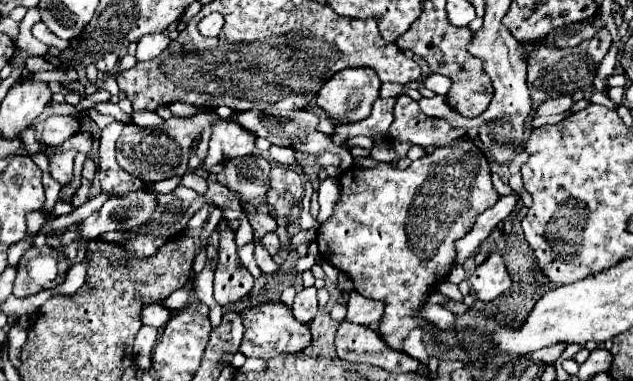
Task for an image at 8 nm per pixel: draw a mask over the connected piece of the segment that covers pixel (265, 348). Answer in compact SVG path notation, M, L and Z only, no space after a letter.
M263 303L255 309L245 309L241 313L243 325L245 325L245 337L241 343L241 353L245 357L259 357L259 359L271 359L279 353L299 353L311 343L311 331L307 325L293 319L291 309L281 303Z

